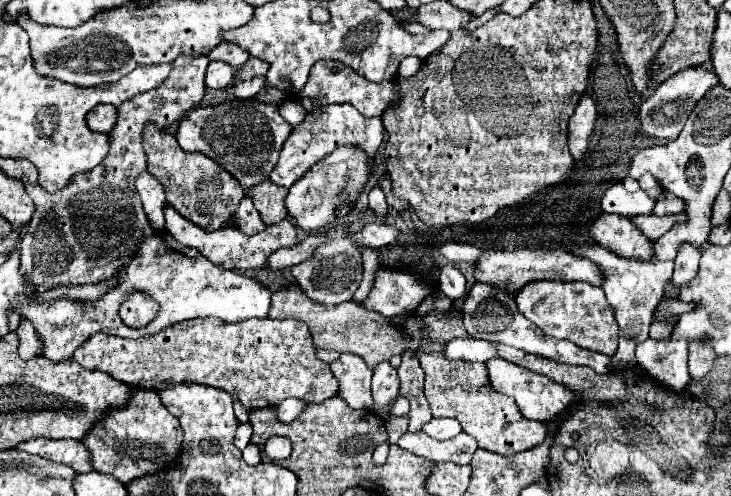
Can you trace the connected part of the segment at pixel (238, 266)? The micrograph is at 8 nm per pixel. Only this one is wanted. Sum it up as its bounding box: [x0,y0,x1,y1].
[166,205,298,271]

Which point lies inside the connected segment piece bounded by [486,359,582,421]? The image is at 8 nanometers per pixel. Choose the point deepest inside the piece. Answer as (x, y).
(539, 398)

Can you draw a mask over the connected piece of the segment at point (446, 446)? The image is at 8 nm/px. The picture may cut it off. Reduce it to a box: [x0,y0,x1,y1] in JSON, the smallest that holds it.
[398,431,476,463]

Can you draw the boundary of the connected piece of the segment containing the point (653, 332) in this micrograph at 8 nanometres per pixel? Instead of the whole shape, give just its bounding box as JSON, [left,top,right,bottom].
[650,315,678,339]

